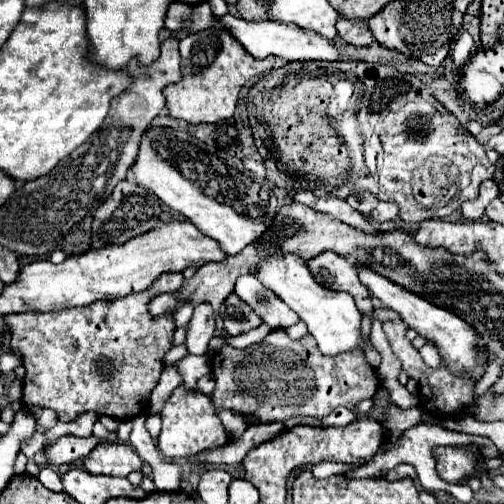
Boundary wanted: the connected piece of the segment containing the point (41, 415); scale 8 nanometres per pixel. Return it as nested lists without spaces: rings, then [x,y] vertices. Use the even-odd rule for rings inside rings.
[[[29,406],[29,408],[25,408],[25,410],[31,412],[31,414],[35,416],[37,424],[39,424],[41,428],[45,428],[45,430],[51,430],[51,428],[57,424],[57,420],[59,420],[53,410],[43,410],[43,408],[33,408],[33,406]]]

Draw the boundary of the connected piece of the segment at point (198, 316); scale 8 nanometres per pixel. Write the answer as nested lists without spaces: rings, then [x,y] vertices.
[[[201,302],[199,306],[195,306],[195,314],[189,320],[189,332],[185,342],[189,354],[205,354],[213,334],[215,334],[213,308],[209,306],[209,302]]]

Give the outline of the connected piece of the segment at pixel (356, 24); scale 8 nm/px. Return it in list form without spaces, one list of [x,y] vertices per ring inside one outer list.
[[[341,16],[337,22],[337,32],[347,44],[353,46],[369,46],[373,42],[373,34],[367,26],[367,20],[349,20]]]

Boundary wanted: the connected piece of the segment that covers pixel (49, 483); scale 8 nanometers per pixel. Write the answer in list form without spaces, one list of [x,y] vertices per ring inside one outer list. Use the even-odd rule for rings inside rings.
[[[49,466],[39,468],[39,476],[37,476],[37,480],[39,480],[39,482],[45,486],[45,488],[49,488],[49,490],[55,490],[55,492],[63,490],[59,474],[57,474],[53,468],[49,468]]]

